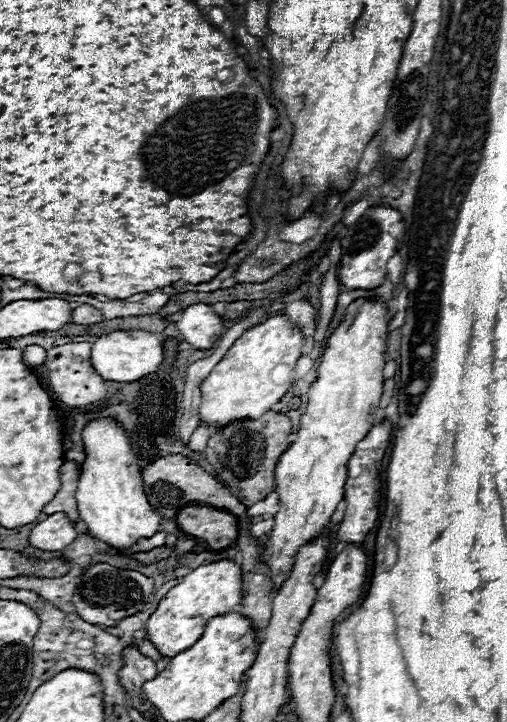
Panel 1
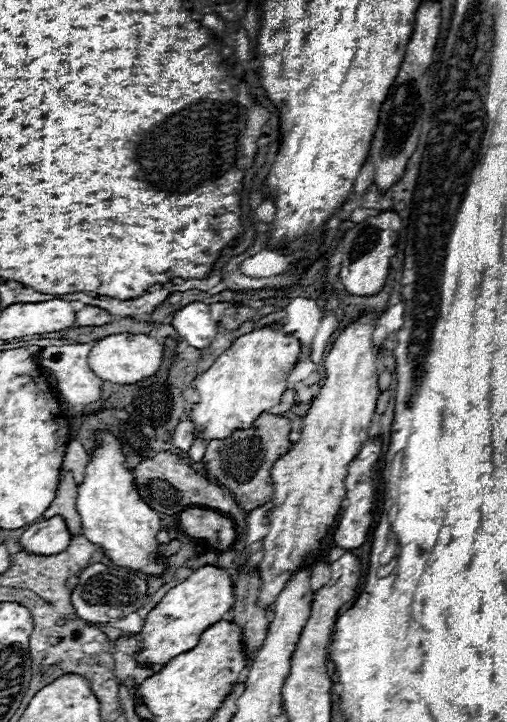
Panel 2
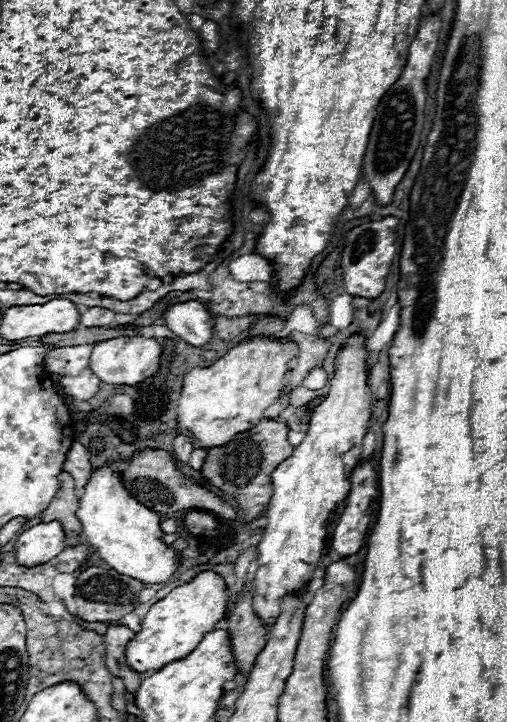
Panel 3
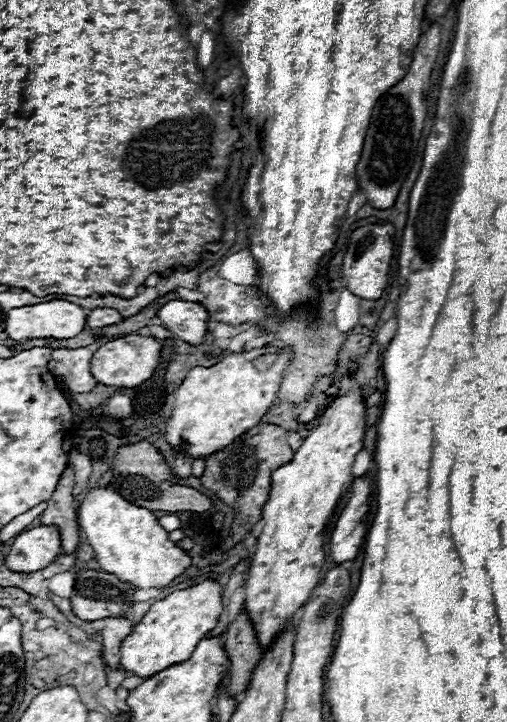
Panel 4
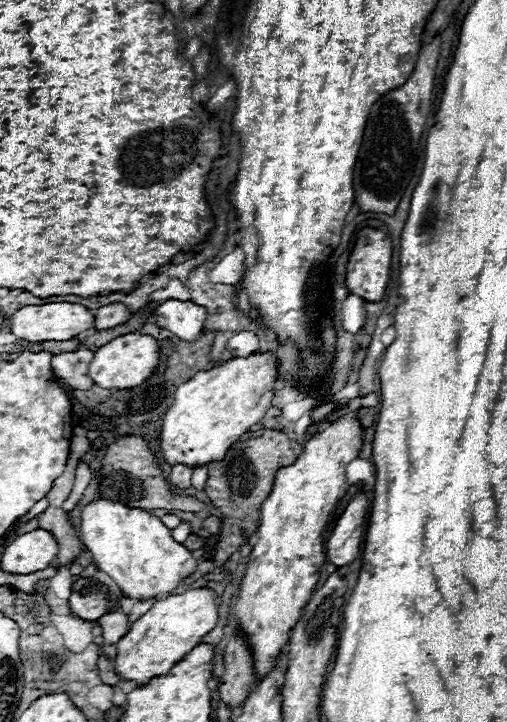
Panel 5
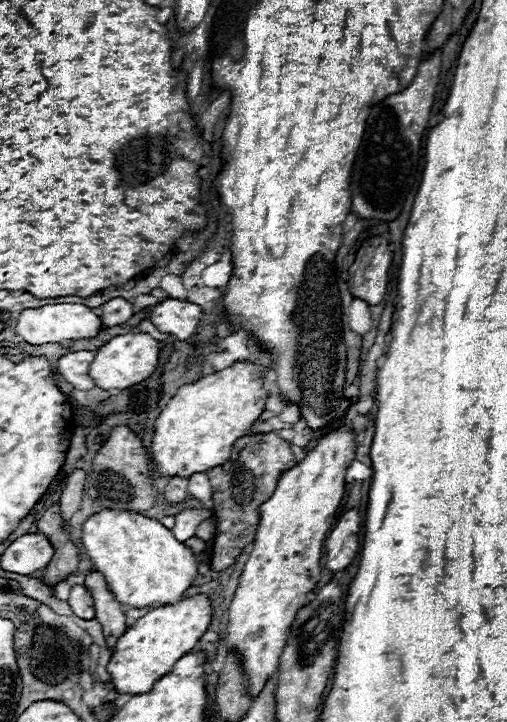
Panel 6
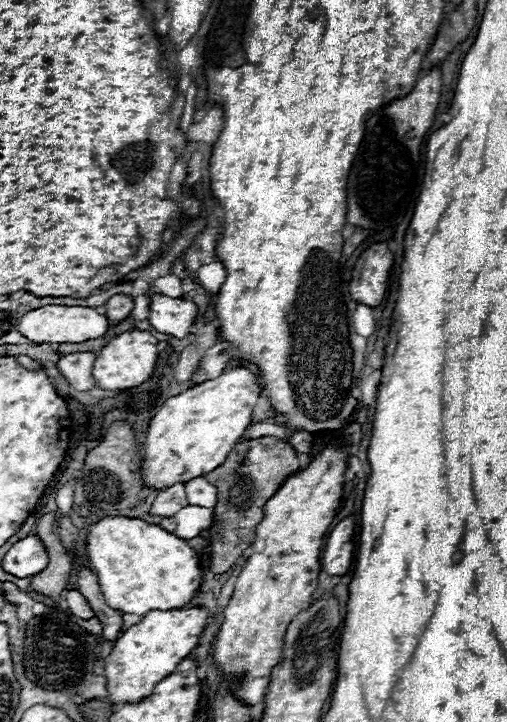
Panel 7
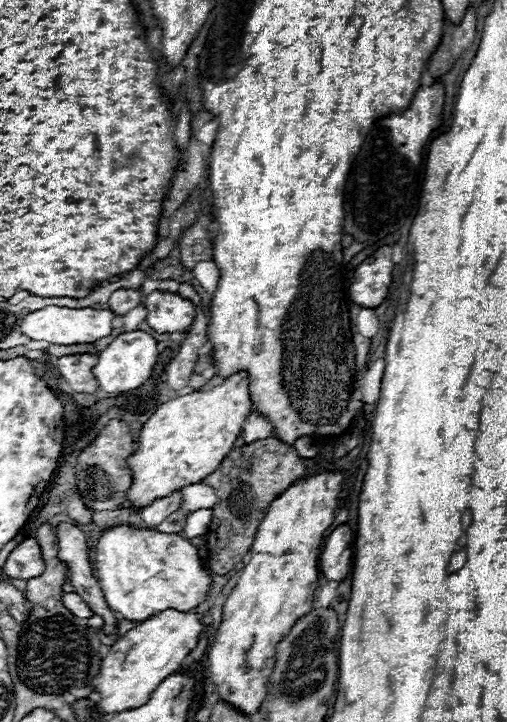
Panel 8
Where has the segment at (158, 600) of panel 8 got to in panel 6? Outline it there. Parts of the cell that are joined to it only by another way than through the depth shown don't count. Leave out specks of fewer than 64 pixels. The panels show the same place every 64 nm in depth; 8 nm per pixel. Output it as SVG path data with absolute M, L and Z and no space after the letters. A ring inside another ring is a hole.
M106 508L84 522L82 544L94 564L94 570L104 576L112 596L120 604L128 604L138 610L180 602L198 578L194 552L184 542L178 542L172 530L142 514Z

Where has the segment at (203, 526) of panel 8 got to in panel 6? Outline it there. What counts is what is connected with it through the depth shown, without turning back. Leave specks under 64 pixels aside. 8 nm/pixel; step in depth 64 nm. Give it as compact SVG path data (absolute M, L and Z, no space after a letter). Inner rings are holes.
M184 508L182 512L174 514L174 518L176 518L176 526L172 528L172 534L180 542L186 542L188 538L192 538L196 534L196 528L202 522L206 522L208 518L212 518L212 512L204 510L204 508Z

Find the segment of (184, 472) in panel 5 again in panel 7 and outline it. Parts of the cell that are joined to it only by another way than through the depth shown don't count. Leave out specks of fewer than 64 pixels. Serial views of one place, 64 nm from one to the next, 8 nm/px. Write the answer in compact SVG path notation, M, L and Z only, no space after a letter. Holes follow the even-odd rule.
M174 484L172 488L168 488L156 496L156 500L152 502L152 508L150 508L150 516L160 516L160 518L174 516L186 504L188 504L188 500L186 500L186 492L184 492L184 484Z

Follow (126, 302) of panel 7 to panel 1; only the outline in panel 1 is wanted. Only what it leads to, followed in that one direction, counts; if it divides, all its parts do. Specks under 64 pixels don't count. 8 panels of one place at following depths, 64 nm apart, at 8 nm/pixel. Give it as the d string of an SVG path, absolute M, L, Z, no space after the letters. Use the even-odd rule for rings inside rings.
M82 304L82 306L78 306L78 308L72 310L72 322L74 324L86 324L88 326L88 324L98 324L102 320L104 320L102 312L96 310L90 304Z

